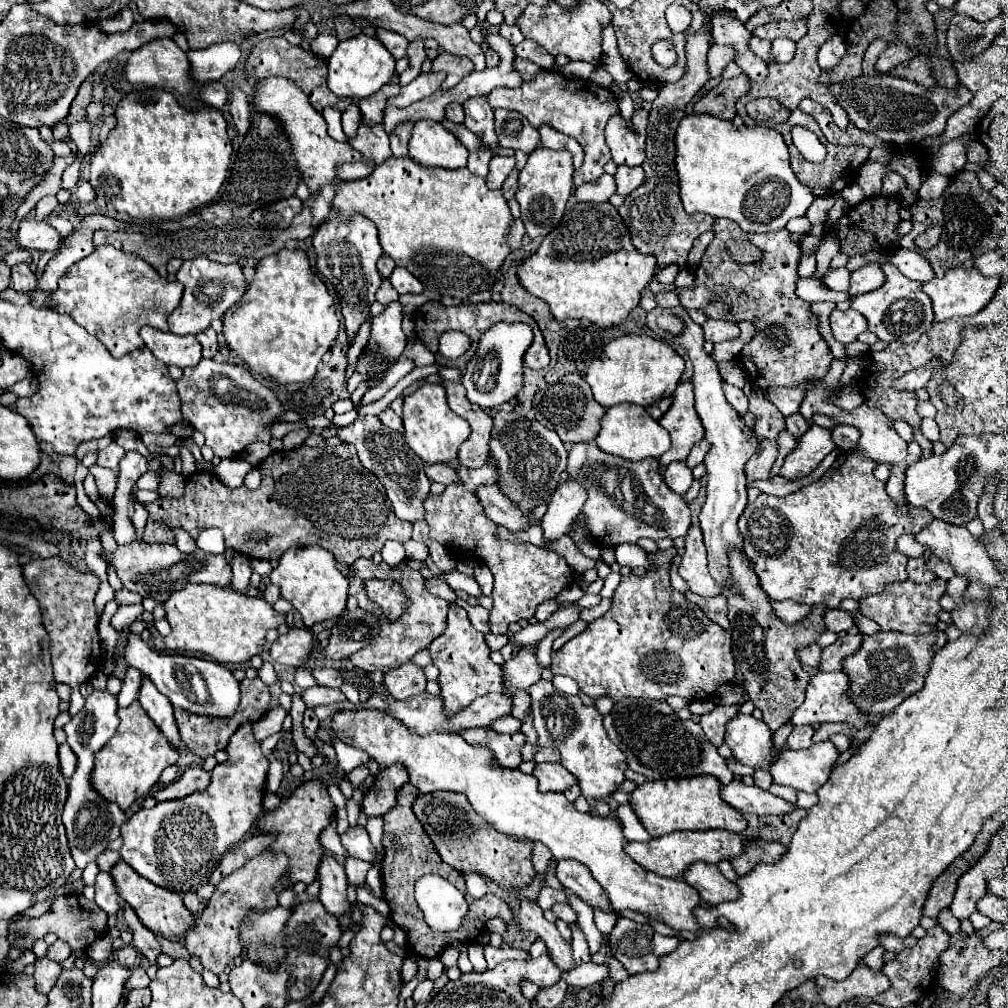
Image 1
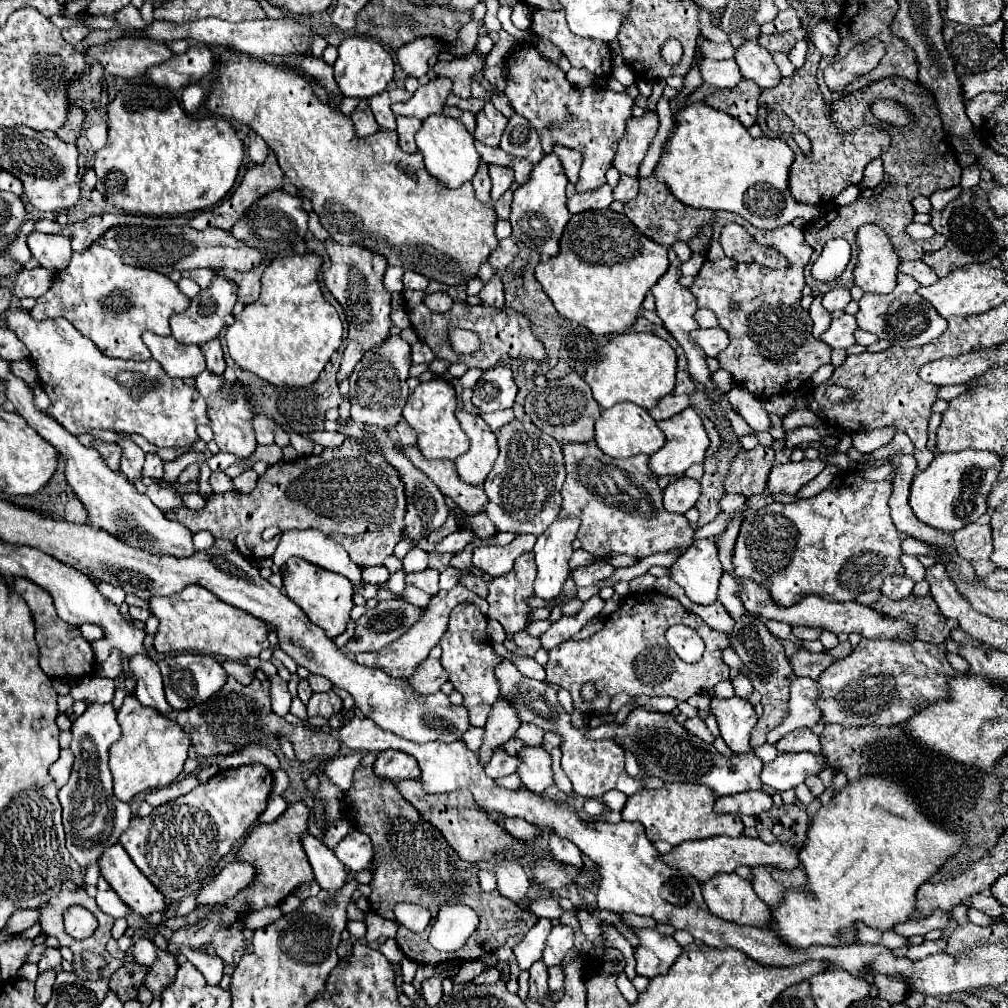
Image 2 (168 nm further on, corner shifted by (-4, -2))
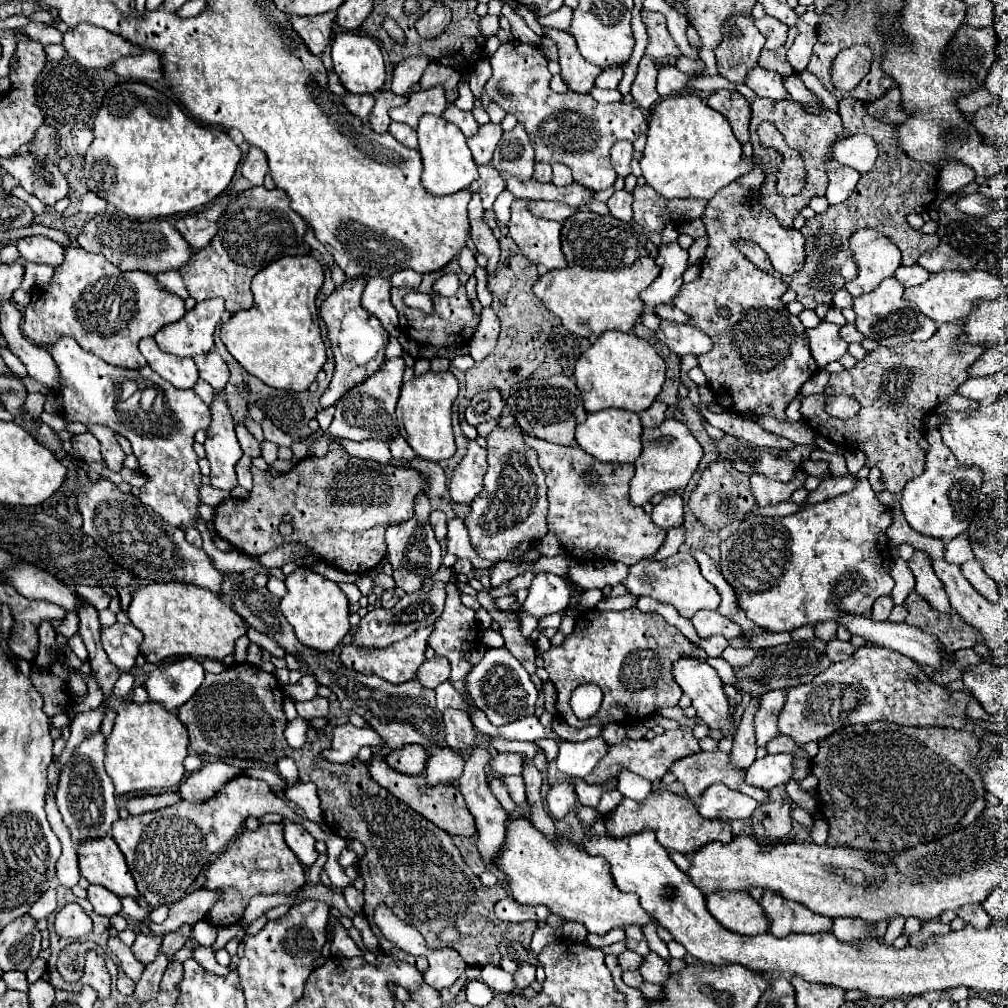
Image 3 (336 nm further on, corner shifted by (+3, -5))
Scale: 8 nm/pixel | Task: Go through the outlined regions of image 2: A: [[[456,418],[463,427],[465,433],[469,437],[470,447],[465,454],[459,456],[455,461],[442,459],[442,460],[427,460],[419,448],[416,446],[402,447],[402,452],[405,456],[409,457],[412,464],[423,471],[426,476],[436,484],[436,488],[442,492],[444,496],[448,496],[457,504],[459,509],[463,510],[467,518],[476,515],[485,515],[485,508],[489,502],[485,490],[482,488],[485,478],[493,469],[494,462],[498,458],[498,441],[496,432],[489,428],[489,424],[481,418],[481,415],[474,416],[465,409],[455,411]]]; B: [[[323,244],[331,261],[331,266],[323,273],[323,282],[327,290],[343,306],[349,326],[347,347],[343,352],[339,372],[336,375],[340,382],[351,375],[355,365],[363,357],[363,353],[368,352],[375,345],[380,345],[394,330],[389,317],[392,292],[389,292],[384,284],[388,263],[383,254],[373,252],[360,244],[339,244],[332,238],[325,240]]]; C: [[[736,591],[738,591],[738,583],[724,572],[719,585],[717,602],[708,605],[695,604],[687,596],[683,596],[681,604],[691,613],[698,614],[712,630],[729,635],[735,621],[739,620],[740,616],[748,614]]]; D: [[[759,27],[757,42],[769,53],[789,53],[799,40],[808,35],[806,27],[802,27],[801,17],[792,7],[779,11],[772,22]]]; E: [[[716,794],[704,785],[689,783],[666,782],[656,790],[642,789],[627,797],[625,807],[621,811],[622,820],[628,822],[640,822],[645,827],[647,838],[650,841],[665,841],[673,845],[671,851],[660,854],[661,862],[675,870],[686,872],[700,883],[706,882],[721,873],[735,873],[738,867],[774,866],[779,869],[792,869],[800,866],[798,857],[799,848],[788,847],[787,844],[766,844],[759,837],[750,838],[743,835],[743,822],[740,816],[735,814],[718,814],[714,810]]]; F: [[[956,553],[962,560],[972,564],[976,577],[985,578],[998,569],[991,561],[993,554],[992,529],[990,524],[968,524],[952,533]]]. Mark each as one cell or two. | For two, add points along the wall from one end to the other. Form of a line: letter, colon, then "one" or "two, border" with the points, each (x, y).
A: two, border (454, 461), (457, 473), (464, 480), (481, 485)
B: one
C: two, border (717, 601), (726, 610), (736, 620)
D: two, border (802, 27), (768, 34), (760, 33)
E: two, border (742, 835), (736, 837), (722, 834), (713, 835), (680, 841), (673, 846)
F: one

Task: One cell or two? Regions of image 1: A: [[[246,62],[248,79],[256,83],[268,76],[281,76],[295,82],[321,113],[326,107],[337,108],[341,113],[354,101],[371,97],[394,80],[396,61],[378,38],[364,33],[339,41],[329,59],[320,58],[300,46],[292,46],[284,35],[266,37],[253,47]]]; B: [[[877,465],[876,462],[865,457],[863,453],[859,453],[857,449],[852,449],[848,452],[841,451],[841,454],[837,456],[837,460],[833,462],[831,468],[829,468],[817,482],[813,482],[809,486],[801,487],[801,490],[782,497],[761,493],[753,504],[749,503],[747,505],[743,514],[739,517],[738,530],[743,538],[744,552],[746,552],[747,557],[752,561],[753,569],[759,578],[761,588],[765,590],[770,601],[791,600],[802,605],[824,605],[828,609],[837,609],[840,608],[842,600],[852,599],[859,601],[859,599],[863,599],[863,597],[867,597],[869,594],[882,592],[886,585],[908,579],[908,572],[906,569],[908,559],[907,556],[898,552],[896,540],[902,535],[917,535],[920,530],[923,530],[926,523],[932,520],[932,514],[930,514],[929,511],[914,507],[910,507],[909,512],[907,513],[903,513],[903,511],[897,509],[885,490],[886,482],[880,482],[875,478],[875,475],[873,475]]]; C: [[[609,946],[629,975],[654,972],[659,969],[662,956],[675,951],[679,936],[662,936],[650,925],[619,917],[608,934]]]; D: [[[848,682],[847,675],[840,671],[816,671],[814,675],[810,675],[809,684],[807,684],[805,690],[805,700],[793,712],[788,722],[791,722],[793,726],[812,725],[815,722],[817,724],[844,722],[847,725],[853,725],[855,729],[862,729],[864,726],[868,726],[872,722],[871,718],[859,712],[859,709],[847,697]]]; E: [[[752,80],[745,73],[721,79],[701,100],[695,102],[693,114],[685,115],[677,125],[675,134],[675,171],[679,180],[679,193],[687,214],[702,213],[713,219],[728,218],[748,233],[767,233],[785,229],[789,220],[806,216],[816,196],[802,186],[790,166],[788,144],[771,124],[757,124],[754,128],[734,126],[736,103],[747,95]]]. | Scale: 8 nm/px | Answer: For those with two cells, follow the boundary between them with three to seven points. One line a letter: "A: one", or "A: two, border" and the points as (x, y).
A: two, border (328, 59), (326, 84), (337, 96), (349, 97), (353, 101)
B: one
C: one
D: one
E: two, border (694, 113), (709, 113), (731, 121)

